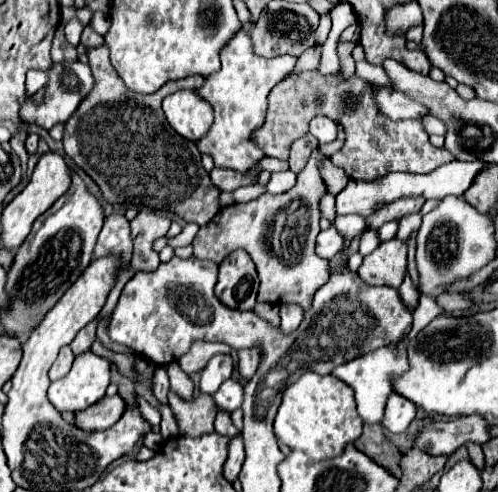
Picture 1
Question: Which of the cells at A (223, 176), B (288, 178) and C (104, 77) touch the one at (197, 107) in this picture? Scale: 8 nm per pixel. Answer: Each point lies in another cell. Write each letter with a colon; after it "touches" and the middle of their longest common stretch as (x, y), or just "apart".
A: apart
B: apart
C: touches (166, 117)

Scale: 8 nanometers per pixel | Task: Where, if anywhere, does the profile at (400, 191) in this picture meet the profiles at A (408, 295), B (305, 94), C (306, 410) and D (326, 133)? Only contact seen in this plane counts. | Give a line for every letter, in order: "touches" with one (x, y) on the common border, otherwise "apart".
A: apart
B: touches (402, 171)
C: apart
D: apart

